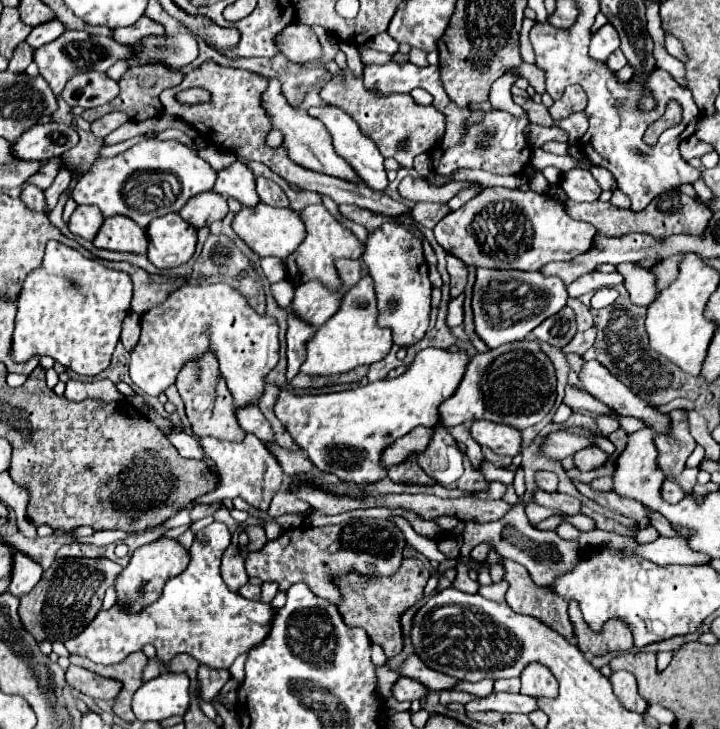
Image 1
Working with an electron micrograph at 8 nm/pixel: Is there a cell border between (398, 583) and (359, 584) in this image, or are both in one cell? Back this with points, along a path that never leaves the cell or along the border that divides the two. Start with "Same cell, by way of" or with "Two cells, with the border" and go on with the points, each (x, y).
Same cell, by way of (379, 586)

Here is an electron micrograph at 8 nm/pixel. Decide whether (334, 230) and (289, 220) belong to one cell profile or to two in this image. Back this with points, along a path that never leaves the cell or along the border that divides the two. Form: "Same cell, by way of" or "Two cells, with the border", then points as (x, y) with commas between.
Two cells, with the border (285, 260), (296, 251), (306, 236), (306, 228), (300, 213)

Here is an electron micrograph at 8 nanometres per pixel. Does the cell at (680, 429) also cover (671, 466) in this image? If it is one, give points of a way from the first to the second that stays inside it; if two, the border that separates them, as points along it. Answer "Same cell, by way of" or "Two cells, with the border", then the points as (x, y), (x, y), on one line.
Same cell, by way of (675, 447)

